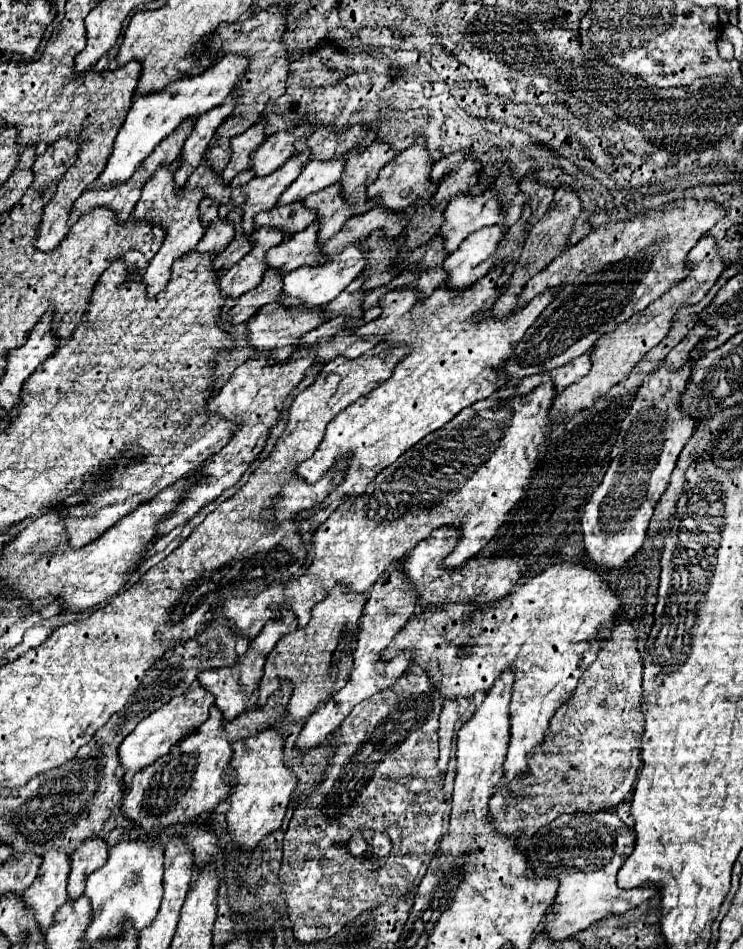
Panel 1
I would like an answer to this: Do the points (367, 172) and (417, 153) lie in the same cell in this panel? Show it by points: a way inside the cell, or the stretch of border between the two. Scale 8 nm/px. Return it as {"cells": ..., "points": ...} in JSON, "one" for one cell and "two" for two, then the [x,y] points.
{"cells":"two","points":[[368,199],[367,189],[369,188],[369,185],[372,185],[377,180],[379,171],[381,171],[381,169],[390,160],[392,160],[394,155]]}

